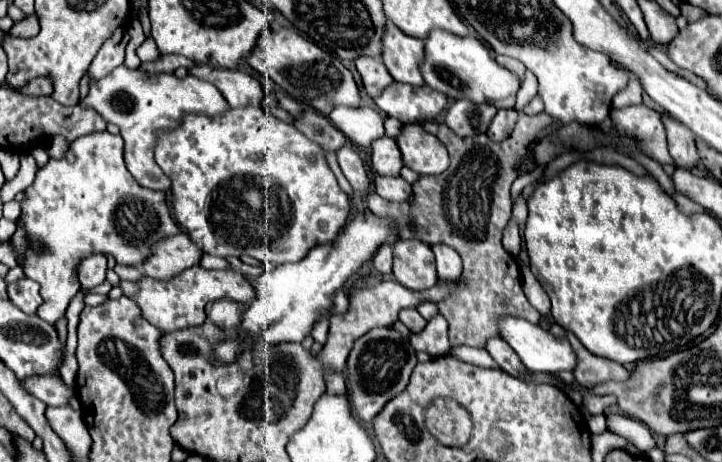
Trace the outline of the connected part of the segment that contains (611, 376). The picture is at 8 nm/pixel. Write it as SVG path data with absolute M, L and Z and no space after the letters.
M567 330L567 340L577 354L575 380L581 386L597 386L597 384L607 382L607 380L627 380L629 374L621 364L617 364L613 360L593 356L569 330Z

